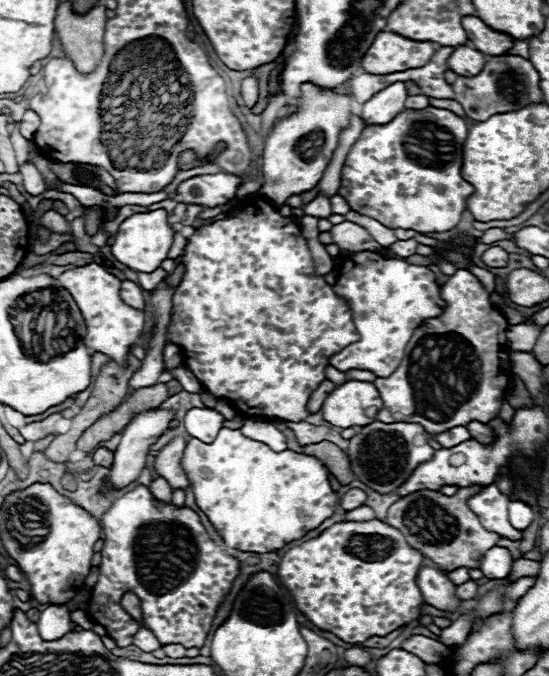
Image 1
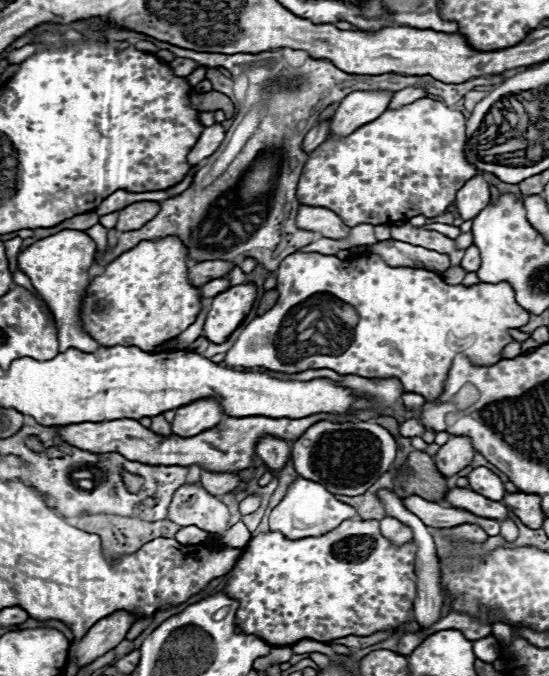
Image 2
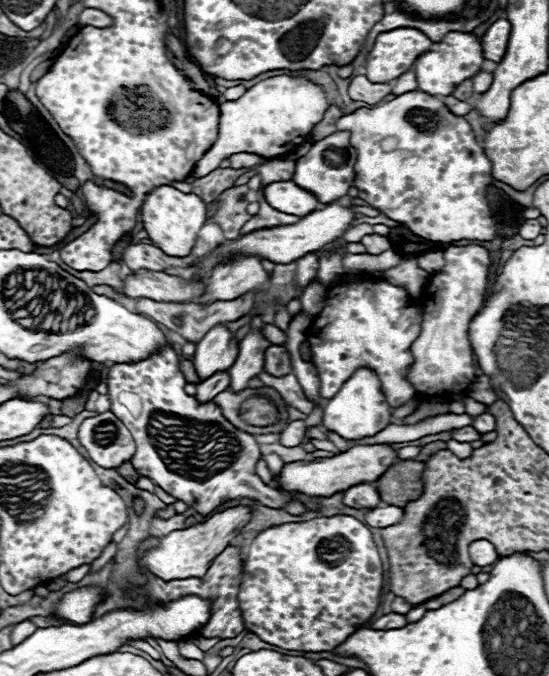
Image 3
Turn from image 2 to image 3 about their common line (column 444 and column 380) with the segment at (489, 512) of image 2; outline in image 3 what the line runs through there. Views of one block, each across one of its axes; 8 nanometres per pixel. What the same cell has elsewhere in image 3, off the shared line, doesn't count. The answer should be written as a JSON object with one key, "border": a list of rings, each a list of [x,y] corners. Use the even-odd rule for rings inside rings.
{"border":[[[356,484],[344,490],[344,504],[356,510],[370,510],[382,502],[378,490],[372,484]]]}

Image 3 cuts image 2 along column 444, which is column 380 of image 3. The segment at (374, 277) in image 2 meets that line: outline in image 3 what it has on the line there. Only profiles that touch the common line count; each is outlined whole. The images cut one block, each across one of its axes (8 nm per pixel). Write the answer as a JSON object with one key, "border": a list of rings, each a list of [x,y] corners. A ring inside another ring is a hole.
{"border":[[[362,278],[332,286],[326,294],[324,310],[314,318],[312,328],[308,330],[312,364],[320,378],[320,396],[332,398],[332,394],[336,394],[336,390],[340,390],[340,386],[352,376],[356,366],[372,366],[376,374],[380,374],[388,404],[392,408],[406,404],[416,396],[406,374],[414,360],[410,346],[420,334],[420,322],[422,314],[418,306],[410,302],[410,294],[390,282]]]}

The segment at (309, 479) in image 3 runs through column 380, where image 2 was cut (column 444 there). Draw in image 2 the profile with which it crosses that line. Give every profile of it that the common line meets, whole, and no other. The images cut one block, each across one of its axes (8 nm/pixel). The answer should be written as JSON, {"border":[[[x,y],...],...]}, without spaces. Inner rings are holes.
{"border":[[[450,436],[450,440],[438,450],[434,460],[436,460],[438,470],[444,476],[452,476],[460,472],[462,468],[470,466],[474,460],[474,454],[476,450],[468,436]]]}

